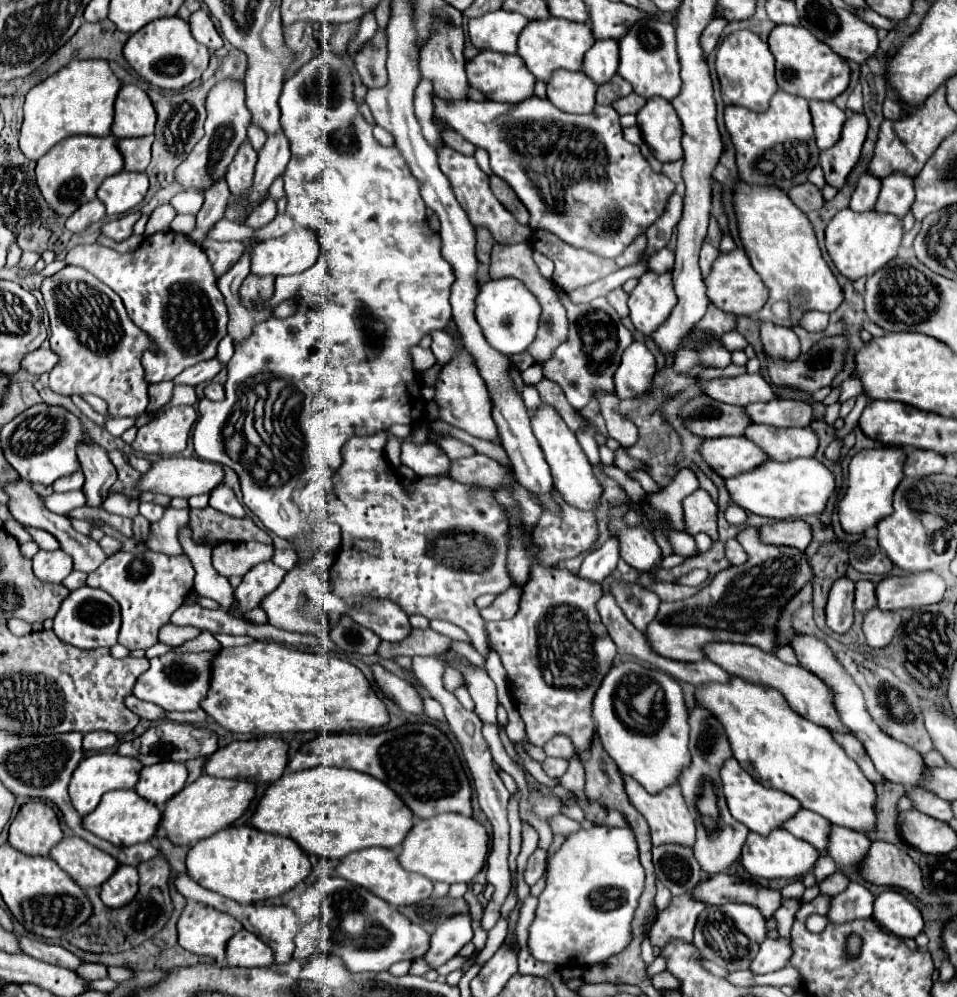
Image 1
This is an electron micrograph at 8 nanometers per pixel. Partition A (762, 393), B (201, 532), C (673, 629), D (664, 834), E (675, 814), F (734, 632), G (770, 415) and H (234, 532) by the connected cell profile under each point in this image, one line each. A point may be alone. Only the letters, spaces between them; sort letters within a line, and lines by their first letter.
A
B H
C F
D E
G

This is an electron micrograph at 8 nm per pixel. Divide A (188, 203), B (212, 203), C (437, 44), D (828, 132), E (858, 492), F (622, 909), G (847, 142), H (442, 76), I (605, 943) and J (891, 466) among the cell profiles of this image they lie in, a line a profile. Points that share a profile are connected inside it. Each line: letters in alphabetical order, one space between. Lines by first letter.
A
B
C H
D
E J
F I
G

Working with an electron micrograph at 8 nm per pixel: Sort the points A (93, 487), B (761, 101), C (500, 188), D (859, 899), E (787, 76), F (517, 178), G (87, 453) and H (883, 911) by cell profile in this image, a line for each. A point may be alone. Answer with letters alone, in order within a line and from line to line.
A G
B
C
D
E
F
H

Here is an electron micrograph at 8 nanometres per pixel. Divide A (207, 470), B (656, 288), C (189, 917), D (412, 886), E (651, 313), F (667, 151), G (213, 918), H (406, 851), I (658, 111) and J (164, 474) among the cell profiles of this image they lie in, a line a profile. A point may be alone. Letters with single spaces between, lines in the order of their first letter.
A J
B E
C G
D
F I
H

